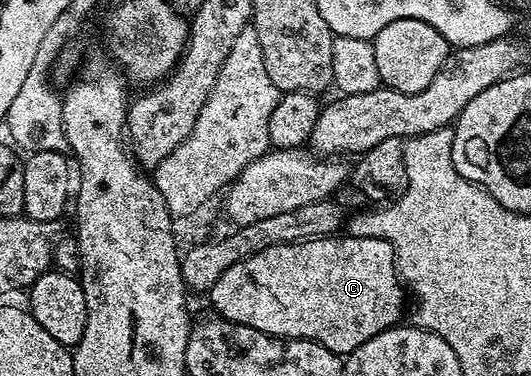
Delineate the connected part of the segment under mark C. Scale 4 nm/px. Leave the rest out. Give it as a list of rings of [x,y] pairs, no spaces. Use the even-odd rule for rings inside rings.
[[[351,235],[316,237],[313,241],[295,241],[289,245],[266,247],[234,267],[222,271],[222,279],[210,291],[211,308],[234,323],[254,327],[271,337],[317,341],[331,353],[352,353],[366,339],[401,324],[406,289],[396,272],[394,247],[386,239]]]

